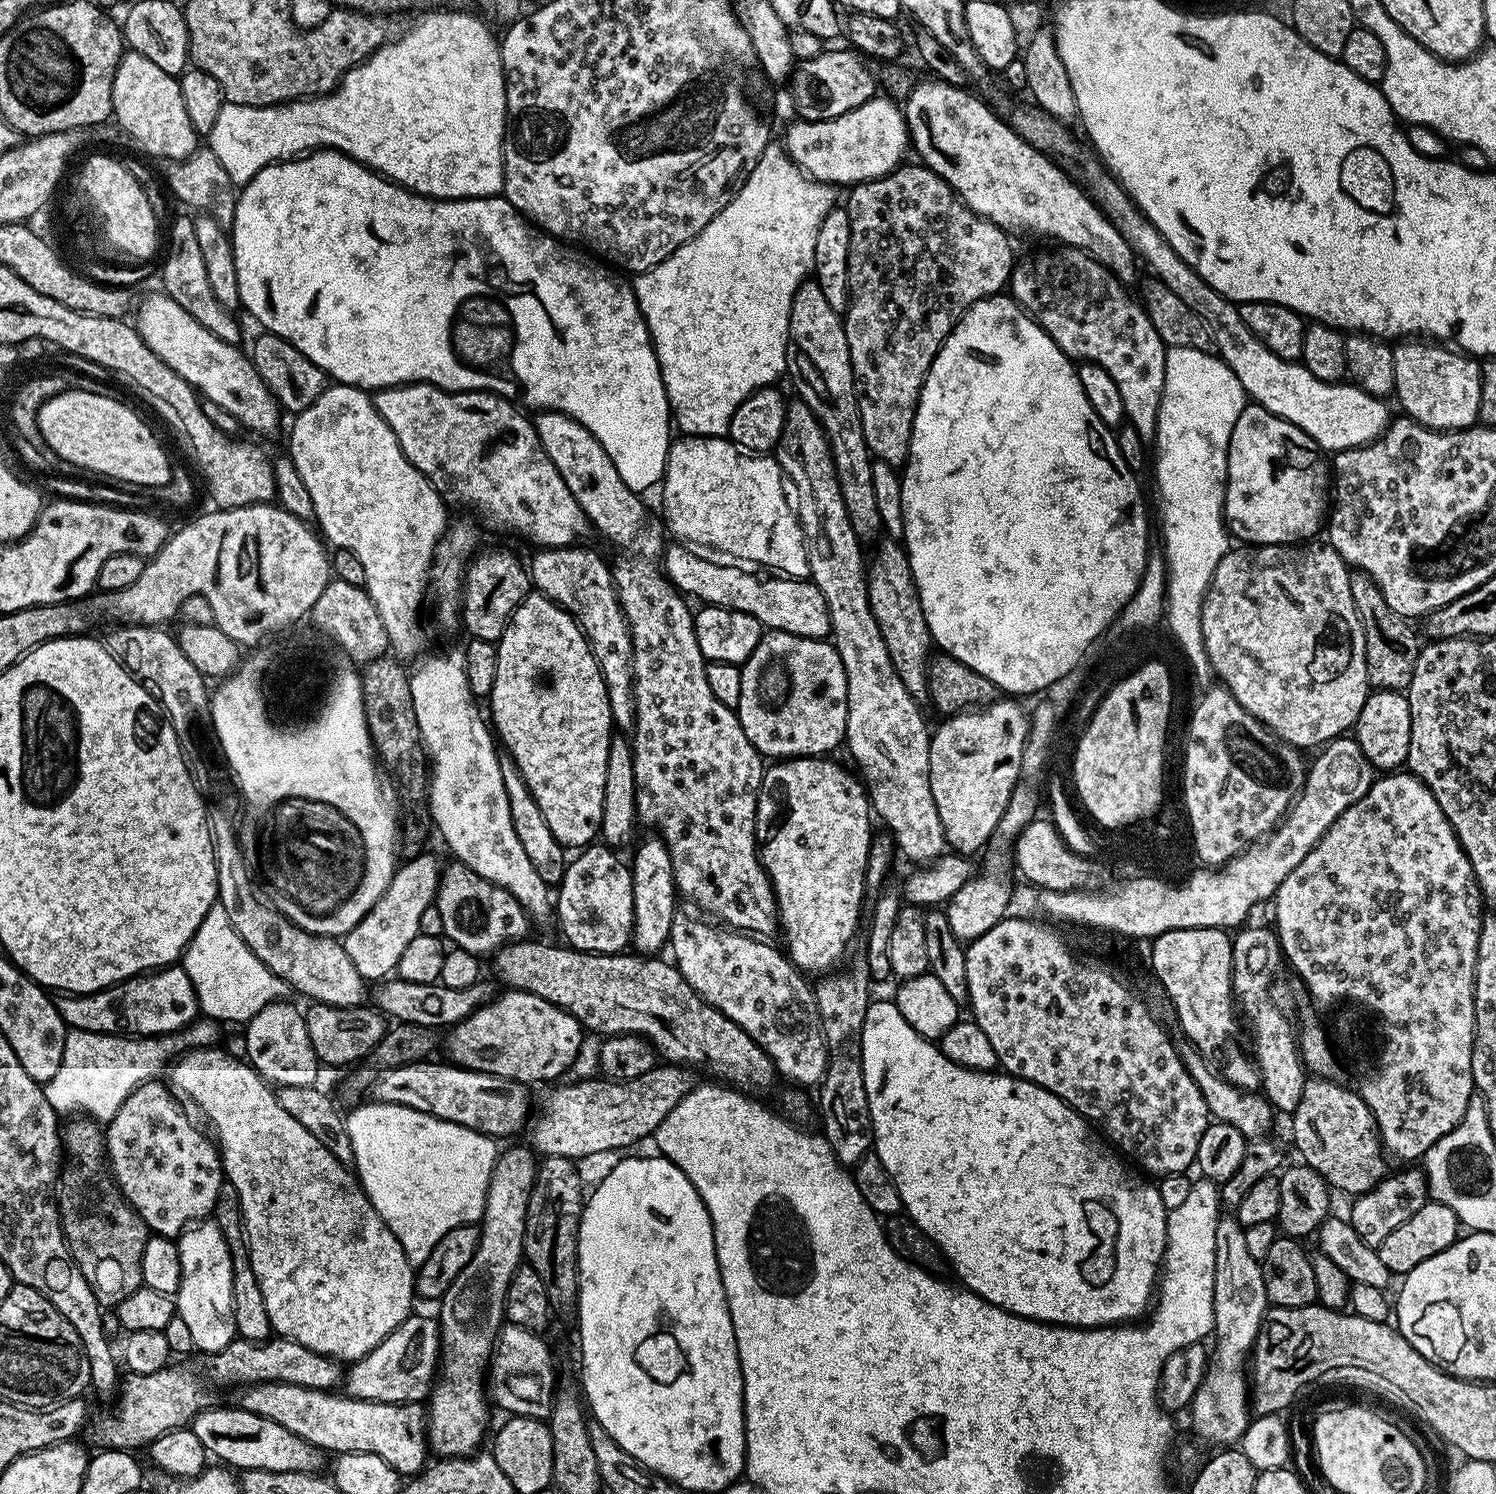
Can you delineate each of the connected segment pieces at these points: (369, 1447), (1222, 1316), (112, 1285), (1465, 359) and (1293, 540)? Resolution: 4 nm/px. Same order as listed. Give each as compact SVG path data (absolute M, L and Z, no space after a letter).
M250 1384L241 1392L244 1393L238 1400L239 1407L250 1410L250 1414L270 1418L270 1422L278 1422L278 1426L286 1426L290 1434L298 1434L298 1438L325 1453L378 1454L378 1458L390 1462L390 1466L394 1466L394 1470L404 1478L420 1472L425 1467L427 1456L430 1456L426 1412L419 1403L387 1404L355 1400L347 1394L335 1396L337 1393L332 1390L319 1392L289 1384Z
M1224 1214L1216 1221L1216 1249L1214 1258L1214 1362L1209 1363L1208 1372L1198 1386L1190 1405L1192 1412L1192 1428L1208 1444L1212 1446L1232 1446L1243 1436L1250 1423L1250 1380L1246 1375L1246 1365L1250 1360L1252 1344L1256 1341L1258 1330L1264 1321L1264 1313L1270 1307L1266 1294L1266 1286L1262 1278L1260 1261L1254 1259L1246 1246L1244 1228L1236 1220L1235 1215Z
M72 1118L62 1128L62 1160L60 1182L58 1185L58 1203L60 1205L60 1225L64 1228L64 1237L74 1262L82 1270L86 1282L94 1290L101 1306L115 1306L122 1298L130 1298L134 1290L142 1287L142 1250L146 1250L149 1238L148 1227L140 1215L128 1205L128 1199L116 1184L108 1162L108 1147L104 1141L105 1129L91 1118Z
M1404 338L1393 347L1394 354L1394 393L1400 399L1403 415L1409 416L1423 428L1435 428L1438 432L1454 432L1473 427L1480 418L1480 364L1471 355L1453 350L1440 342L1429 342L1424 338Z
M1255 402L1245 403L1242 414L1238 414L1238 422L1234 422L1234 430L1230 434L1230 446L1228 447L1228 485L1224 491L1224 523L1228 526L1228 531L1237 541L1245 545L1250 544L1295 544L1308 542L1313 539L1316 531L1321 531L1326 520L1326 513L1330 508L1330 464L1325 453L1317 448L1316 443L1306 435L1298 426L1270 414L1261 404Z

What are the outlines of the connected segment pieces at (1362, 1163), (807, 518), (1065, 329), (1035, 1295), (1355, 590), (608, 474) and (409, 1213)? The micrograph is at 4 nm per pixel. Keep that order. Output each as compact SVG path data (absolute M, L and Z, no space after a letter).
M1308 1078L1304 1081L1302 1090L1302 1102L1298 1102L1296 1111L1291 1113L1292 1140L1300 1151L1299 1158L1320 1175L1329 1189L1337 1192L1352 1192L1361 1194L1371 1191L1385 1178L1384 1160L1385 1153L1382 1151L1380 1134L1376 1130L1376 1120L1372 1112L1364 1104L1359 1091L1343 1088L1343 1083L1319 1078Z
M796 398L788 404L786 410L786 422L779 444L774 449L774 459L780 464L780 470L784 473L787 483L796 487L796 496L794 492L794 508L800 518L800 528L804 532L804 542L808 545L808 571L812 583L818 586L818 590L822 590L822 598L826 598L828 603L828 613L830 614L830 622L832 623L831 639L834 641L838 654L842 658L842 666L846 670L846 682L848 683L848 717L846 718L846 748L852 751L852 756L856 759L858 767L864 771L863 779L865 781L873 780L872 788L870 784L870 804L874 809L875 815L884 819L884 824L890 831L898 852L905 856L908 860L913 860L913 865L927 866L934 860L940 859L945 855L948 848L948 839L944 833L942 826L942 818L938 818L938 806L934 806L934 794L930 794L930 727L924 721L924 716L920 713L921 705L916 699L909 694L906 686L902 686L902 682L898 678L898 674L894 670L894 666L890 662L890 654L886 650L886 642L882 642L882 634L878 630L878 622L874 618L874 614L870 608L870 598L868 597L868 578L866 575L866 556L862 551L860 539L854 534L854 526L850 526L850 518L846 514L846 502L842 500L840 493L840 483L838 482L838 474L834 468L834 458L832 451L828 445L828 436L824 432L823 426L818 422L818 418L813 412L804 405L803 400Z
M1052 247L1056 248L1050 249L1049 252L1036 252L1025 260L1015 261L1010 281L1011 299L1039 324L1040 329L1068 355L1069 360L1102 366L1102 370L1106 370L1106 374L1114 378L1114 383L1122 393L1127 423L1134 430L1138 430L1145 442L1155 441L1158 410L1164 389L1166 345L1162 338L1158 338L1158 330L1154 330L1141 301L1134 296L1132 300L1131 294L1128 293L1131 291L1121 284L1115 274L1106 270L1106 266L1099 264L1083 248Z
M873 999L866 1010L866 1022L862 1026L862 1074L872 1119L874 1155L880 1159L889 1180L898 1190L907 1219L912 1220L940 1247L941 1257L947 1263L948 1260L952 1263L957 1276L955 1279L963 1287L1016 1316L1042 1320L1045 1324L1063 1324L1066 1328L1119 1326L1135 1321L1149 1311L1162 1268L1169 1211L1162 1204L1157 1185L1152 1182L1147 1184L1143 1175L1131 1176L1123 1164L1125 1161L1097 1135L1093 1125L1079 1116L1066 1101L1034 1082L1020 1080L1003 1071L979 1072L955 1064L933 1041L918 1034L918 1030L914 1030L914 1026L902 1018L898 1006L891 999Z
M1359 570L1349 571L1350 594L1354 598L1354 606L1360 615L1360 621L1366 634L1366 674L1369 685L1373 689L1386 692L1399 692L1407 689L1412 681L1414 666L1418 662L1418 654L1422 640L1416 637L1405 617L1399 616L1382 598L1382 590L1373 582L1372 576Z
M540 410L535 413L534 423L538 438L542 442L542 450L546 450L550 462L554 462L558 474L562 474L562 482L566 482L570 494L574 494L578 506L582 506L582 510L588 515L589 525L595 531L597 528L602 535L608 536L610 543L617 544L620 547L620 553L616 556L616 564L614 560L611 570L612 580L616 584L616 597L620 600L624 617L628 620L628 629L632 635L632 689L634 690L634 702L636 703L636 722L634 731L630 736L630 743L632 745L632 757L634 758L636 815L639 823L641 825L649 824L668 848L670 862L672 863L672 873L676 879L676 891L683 899L685 896L686 899L693 900L701 908L701 910L699 909L701 913L709 912L709 914L704 914L709 917L717 916L717 918L712 917L717 921L725 920L725 922L720 922L727 925L729 929L743 930L749 934L768 934L764 932L772 932L775 928L777 931L778 897L772 877L768 874L768 869L760 862L760 854L756 842L756 798L760 795L760 784L764 780L766 764L760 755L760 751L753 746L750 738L746 738L746 734L740 725L740 719L737 718L735 711L722 706L722 702L718 702L718 698L714 698L714 694L710 690L710 682L706 682L706 661L702 650L698 646L693 609L688 609L689 601L668 581L661 568L666 547L666 539L664 540L664 536L666 537L666 525L657 513L655 516L644 505L645 497L641 493L630 490L630 486L626 486L626 482L622 482L622 474L618 474L618 466L614 466L614 462L610 462L610 454L606 454L602 442L598 442L598 438L594 438L594 434L590 434L590 430L586 430L586 426L582 426L582 422L578 422L561 412Z
M367 1102L368 1104L360 1104L352 1113L344 1116L344 1125L346 1126L346 1134L350 1134L350 1146L354 1152L354 1172L358 1177L358 1183L363 1188L368 1200L374 1206L374 1210L378 1210L378 1214L382 1218L382 1222L386 1222L386 1226L394 1234L394 1238L398 1238L398 1242L402 1246L402 1250L410 1250L412 1254L406 1254L406 1258L413 1266L419 1266L426 1248L428 1248L428 1218L438 1218L438 1216L454 1216L454 1214L470 1214L470 1208L478 1208L484 1206L486 1202L486 1194L490 1186L490 1174L496 1165L498 1155L497 1141L491 1136L483 1136L481 1132L470 1130L466 1126L458 1126L454 1122L446 1122L434 1118L430 1114L422 1114L418 1110L410 1110L406 1106L398 1106L397 1104L381 1104L379 1102Z

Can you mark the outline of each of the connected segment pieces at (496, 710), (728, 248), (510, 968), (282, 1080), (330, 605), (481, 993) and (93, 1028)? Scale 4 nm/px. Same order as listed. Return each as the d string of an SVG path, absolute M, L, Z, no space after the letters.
M533 591L526 599L522 601L519 606L514 610L514 614L510 618L510 622L506 626L506 630L500 635L498 643L495 645L497 652L497 673L494 674L493 688L490 695L490 702L492 702L492 720L490 716L490 724L494 729L495 735L498 737L499 743L502 745L503 751L507 755L512 757L512 761L516 764L516 769L522 774L522 778L526 782L526 786L530 790L530 794L534 798L534 802L538 802L538 810L542 810L542 818L546 818L546 826L550 826L550 834L554 834L554 838L558 838L558 842L564 845L568 850L580 850L585 846L591 845L593 841L600 836L600 823L602 822L602 794L606 790L606 758L610 754L610 742L614 735L614 725L612 722L612 711L610 710L610 698L606 694L606 682L602 678L600 673L600 667L598 662L594 658L592 653L592 646L588 643L588 640L584 637L584 631L580 629L580 625L577 624L576 619L571 616L566 609L561 608L559 604L555 604L554 601L548 596L543 596L540 592Z
M772 142L769 143L768 148L762 154L760 161L754 166L754 170L746 178L746 182L742 187L735 189L732 201L725 206L721 212L719 212L713 220L708 223L708 225L703 228L698 235L692 240L687 240L686 243L680 244L676 249L671 252L671 254L666 257L662 263L658 266L654 266L649 272L641 272L635 277L634 280L634 291L636 293L636 301L640 307L640 313L642 318L646 322L648 327L648 335L650 337L650 343L652 348L656 352L656 357L658 358L658 366L660 367L660 373L662 374L662 382L664 383L664 389L666 390L666 398L668 399L668 407L670 409L671 419L681 429L681 433L687 434L689 436L728 436L728 427L730 422L734 418L734 410L738 410L738 406L742 406L742 402L748 397L756 393L760 388L767 388L769 386L775 385L777 383L776 379L781 375L782 377L787 373L788 370L788 319L790 318L790 302L794 302L794 294L798 290L798 286L803 280L809 279L810 273L815 269L816 263L814 262L814 242L818 238L818 230L822 226L822 218L826 218L826 214L831 208L837 207L838 200L836 200L837 189L835 187L822 184L819 180L813 180L804 175L801 172L799 166L795 164L794 161L788 156L787 151L779 143Z
M525 938L517 940L515 943L506 943L499 951L495 953L496 959L496 976L495 979L501 985L507 986L509 989L518 992L529 992L538 998L542 998L546 1002L550 1002L554 1006L558 1006L563 1012L569 1012L577 1022L580 1023L589 1033L597 1032L600 1038L607 1038L610 1036L642 1036L645 1037L649 1044L657 1053L660 1052L665 1061L669 1064L679 1064L681 1066L697 1066L696 1064L705 1064L710 1071L721 1081L727 1082L733 1089L739 1090L745 1094L760 1094L756 1092L764 1092L771 1086L775 1080L778 1080L778 1073L776 1071L776 1063L771 1060L767 1054L762 1050L762 1046L758 1046L754 1042L754 1038L750 1038L750 1034L746 1034L746 1030L742 1030L730 1018L726 1018L713 1006L708 1004L701 998L690 986L690 982L686 982L686 978L682 978L682 974L678 971L675 963L669 962L667 959L656 960L660 958L649 958L644 954L613 954L610 956L599 956L597 952L579 952L577 948L571 946L563 946L559 948L556 944L539 944L533 938Z
M289 1001L268 1004L244 1028L247 1040L246 1058L256 1072L275 1087L314 1086L317 1083L320 1063L310 1043L309 1031L305 1026L305 1015Z
M335 578L329 579L322 594L318 594L318 602L314 602L310 620L313 620L329 636L325 637L357 666L369 664L389 651L386 626L382 626L382 618L374 602L368 597L368 589L361 585Z
M385 978L375 985L377 1004L375 1004L375 1007L382 1010L385 1017L391 1018L393 1016L391 1018L393 1021L402 1024L417 1024L427 1028L447 1030L458 1023L459 1020L465 1020L475 1008L481 1008L483 1004L487 1004L489 1000L497 995L497 985L491 979L489 980L480 978L475 984L466 986L465 989L451 989L450 986L446 986L441 982L431 984L430 982L410 982L399 978Z
M169 966L142 976L131 976L120 987L103 988L88 996L61 995L56 1000L56 1009L65 1025L77 1032L116 1034L121 1031L121 1020L129 1028L125 1029L136 1036L169 1036L197 1019L200 1003L183 966Z

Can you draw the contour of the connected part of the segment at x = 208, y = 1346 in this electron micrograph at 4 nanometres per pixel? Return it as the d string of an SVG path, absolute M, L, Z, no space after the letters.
M208 1218L203 1222L193 1223L184 1229L178 1237L180 1261L182 1262L182 1282L176 1295L176 1315L186 1322L190 1334L194 1338L194 1349L200 1354L221 1352L230 1342L237 1339L236 1323L234 1322L234 1270L230 1250L226 1246L226 1238L215 1219Z

